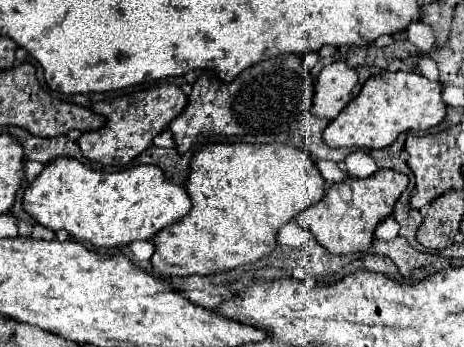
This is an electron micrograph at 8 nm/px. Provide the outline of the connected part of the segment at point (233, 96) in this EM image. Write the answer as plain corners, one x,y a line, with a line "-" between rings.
285,54
259,62
241,72
233,82
221,82
211,70
205,70
193,84
189,104
169,128
179,154
185,154
203,136
243,136
287,132
299,122
303,112
313,108
315,78
301,66
301,56

